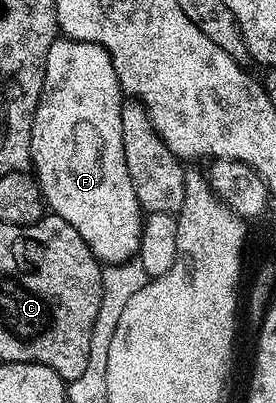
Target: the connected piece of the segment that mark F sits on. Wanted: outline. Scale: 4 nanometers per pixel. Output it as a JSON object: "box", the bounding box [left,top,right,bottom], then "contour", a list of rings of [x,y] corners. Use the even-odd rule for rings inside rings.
{"box":[30,39,144,265],"contour":[[[55,39],[48,51],[42,94],[30,132],[30,164],[49,212],[72,223],[92,255],[106,265],[120,265],[135,256],[142,239],[144,210],[138,201],[128,163],[124,159],[122,106],[124,90],[116,75],[110,52],[91,41]]]}

